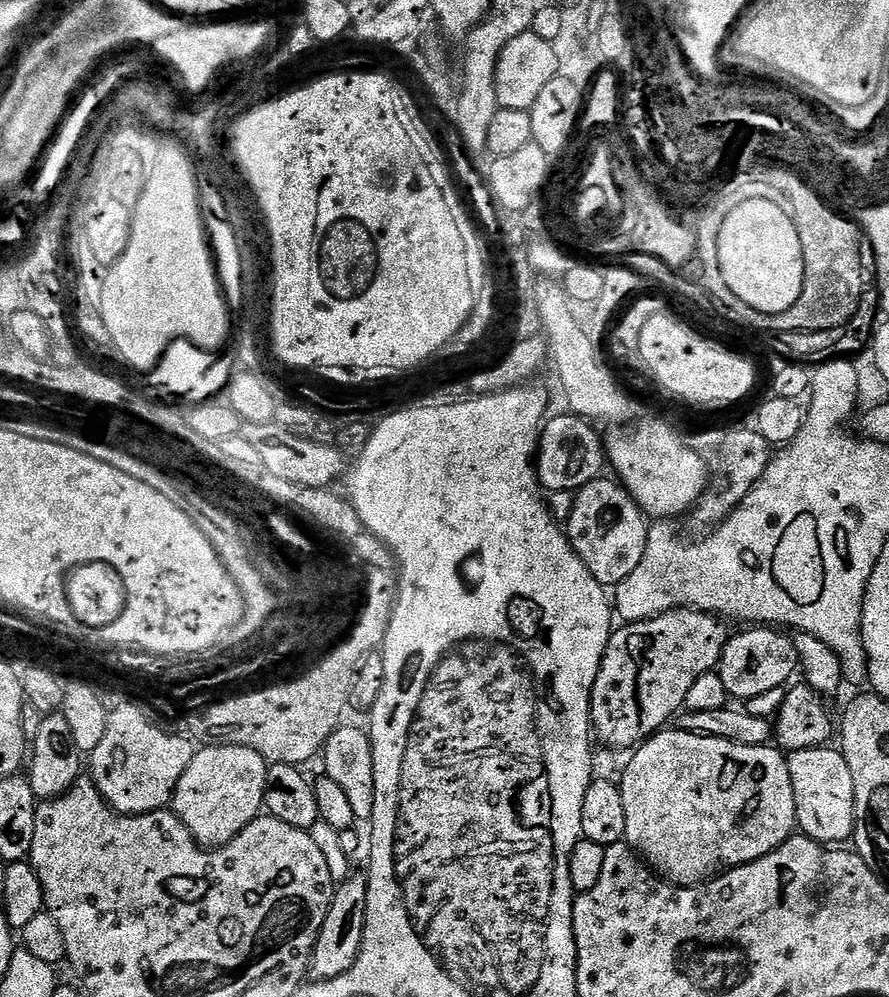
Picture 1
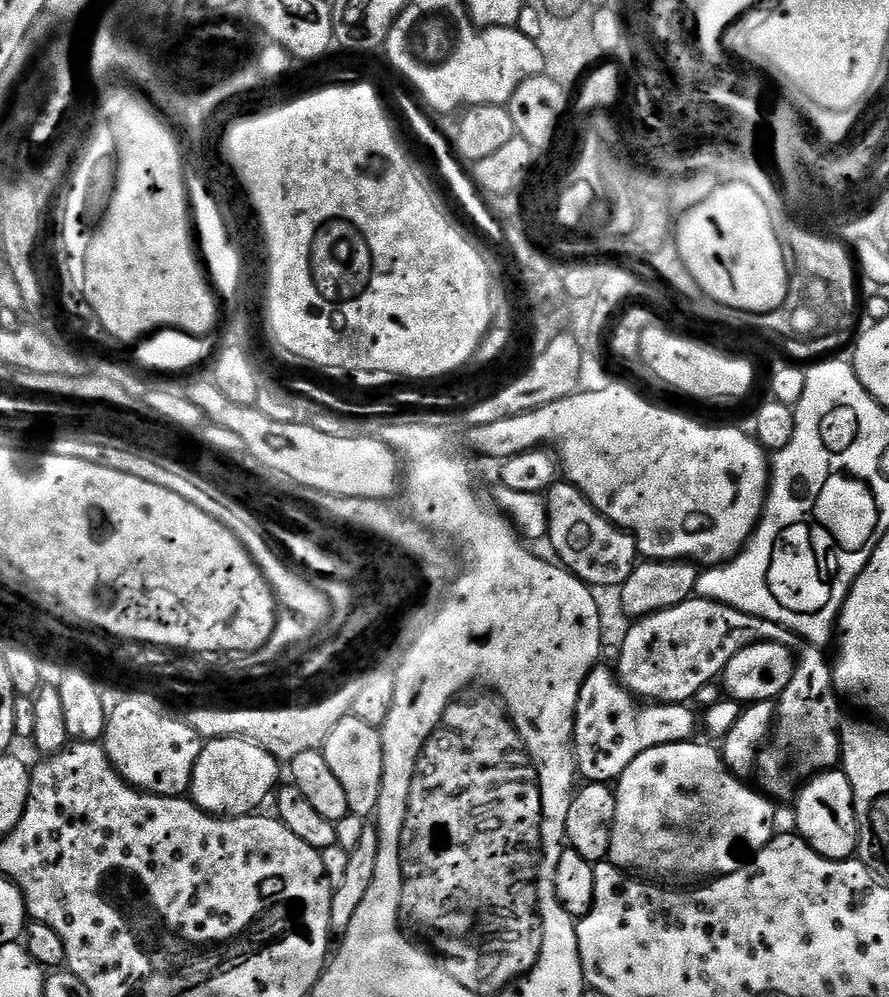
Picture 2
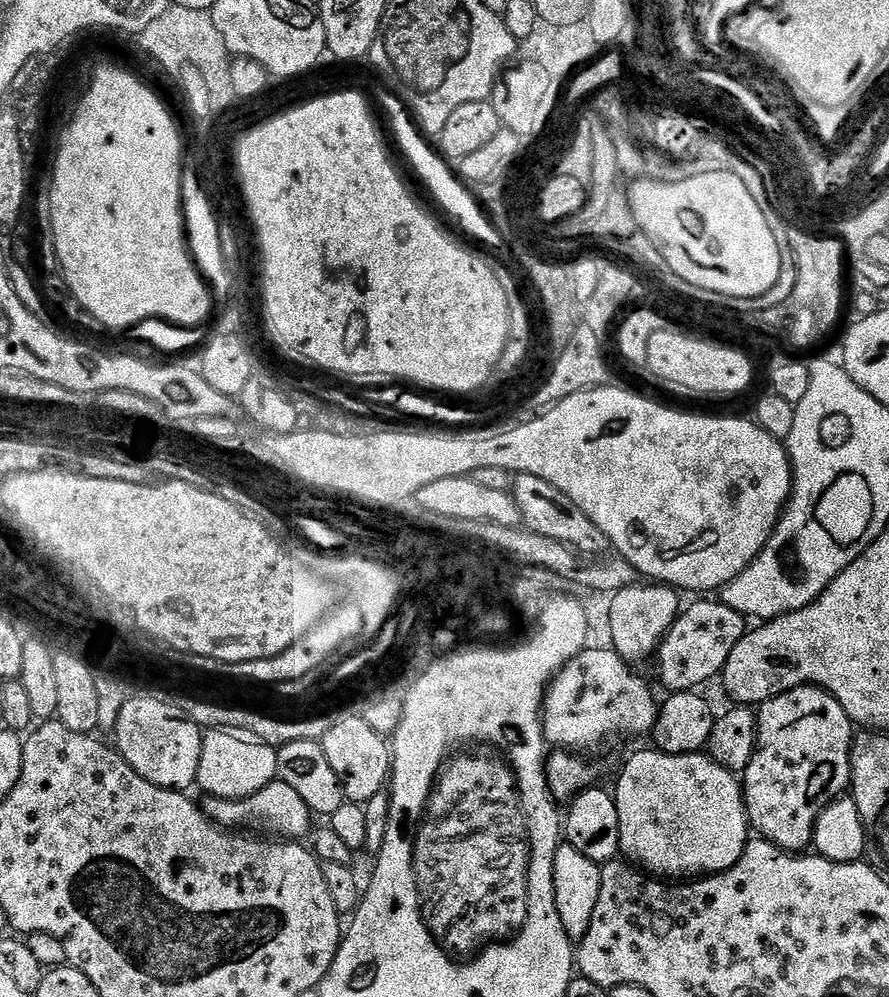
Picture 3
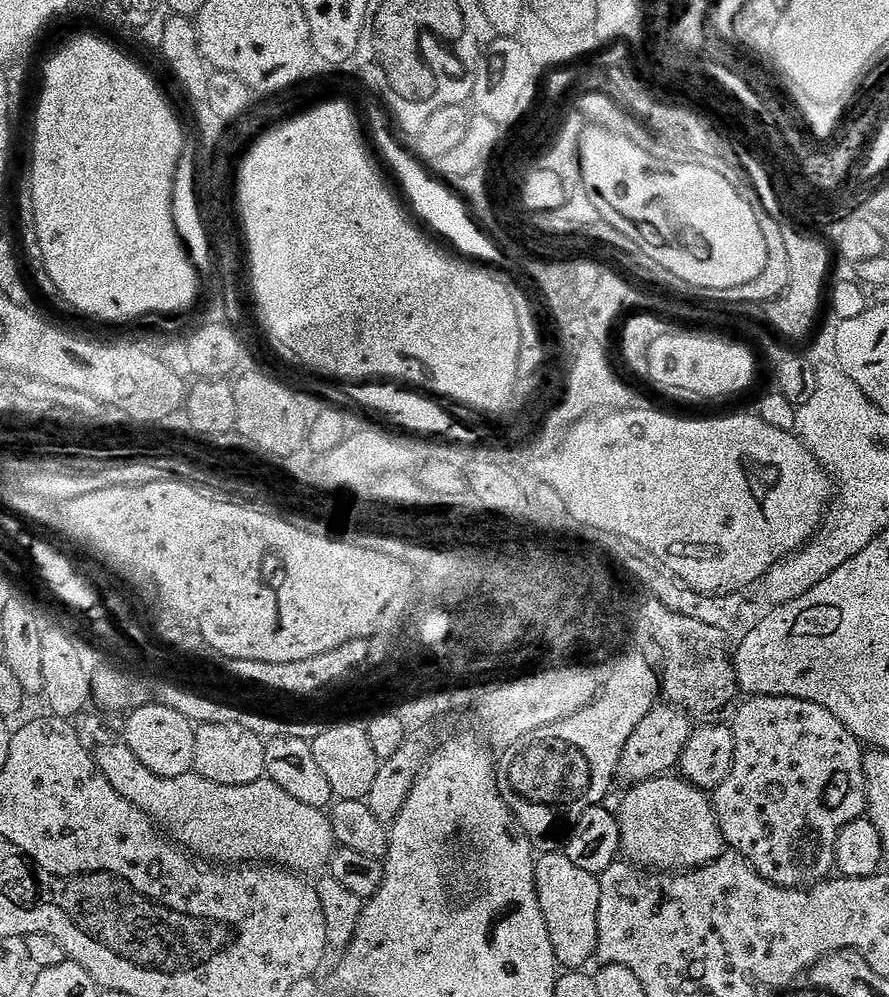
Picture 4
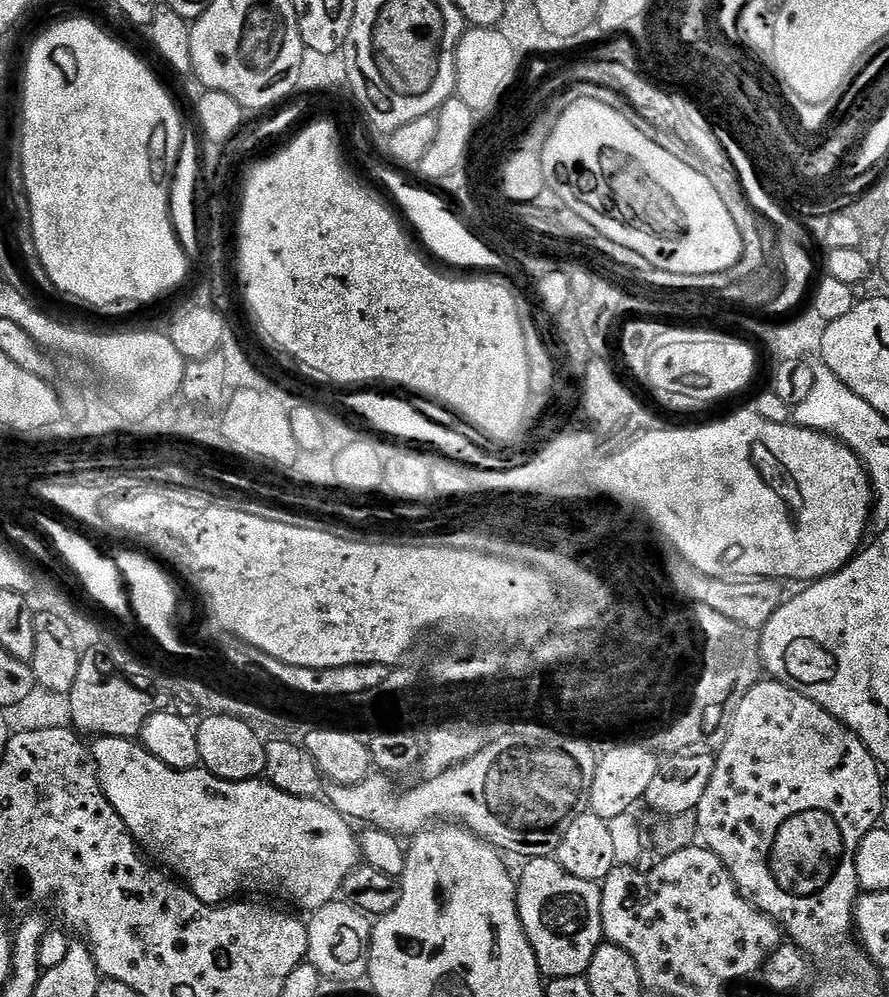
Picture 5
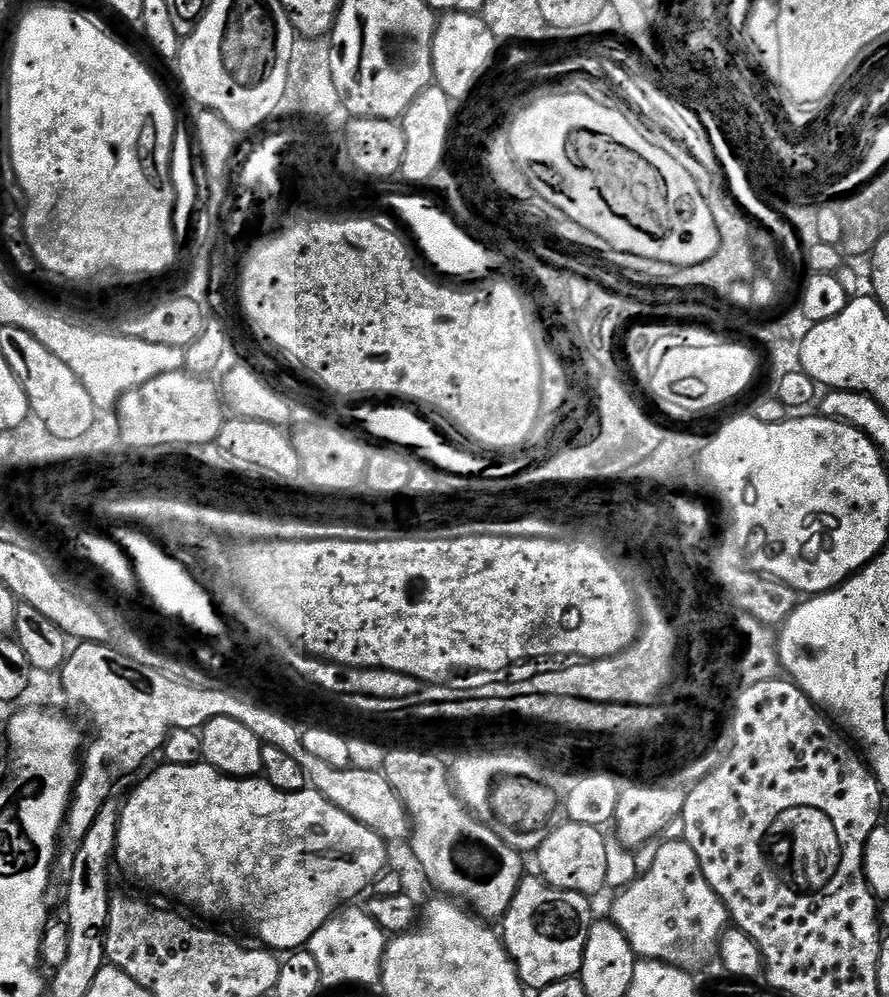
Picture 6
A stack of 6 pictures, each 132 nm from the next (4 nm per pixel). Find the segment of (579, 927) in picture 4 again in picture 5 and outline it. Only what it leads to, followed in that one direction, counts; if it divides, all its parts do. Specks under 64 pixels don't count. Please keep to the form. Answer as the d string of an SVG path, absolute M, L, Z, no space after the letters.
M533 856L525 864L528 865L518 872L516 901L524 933L534 950L534 958L538 958L541 973L553 980L584 976L594 950L604 940L601 885L566 874L551 856Z

